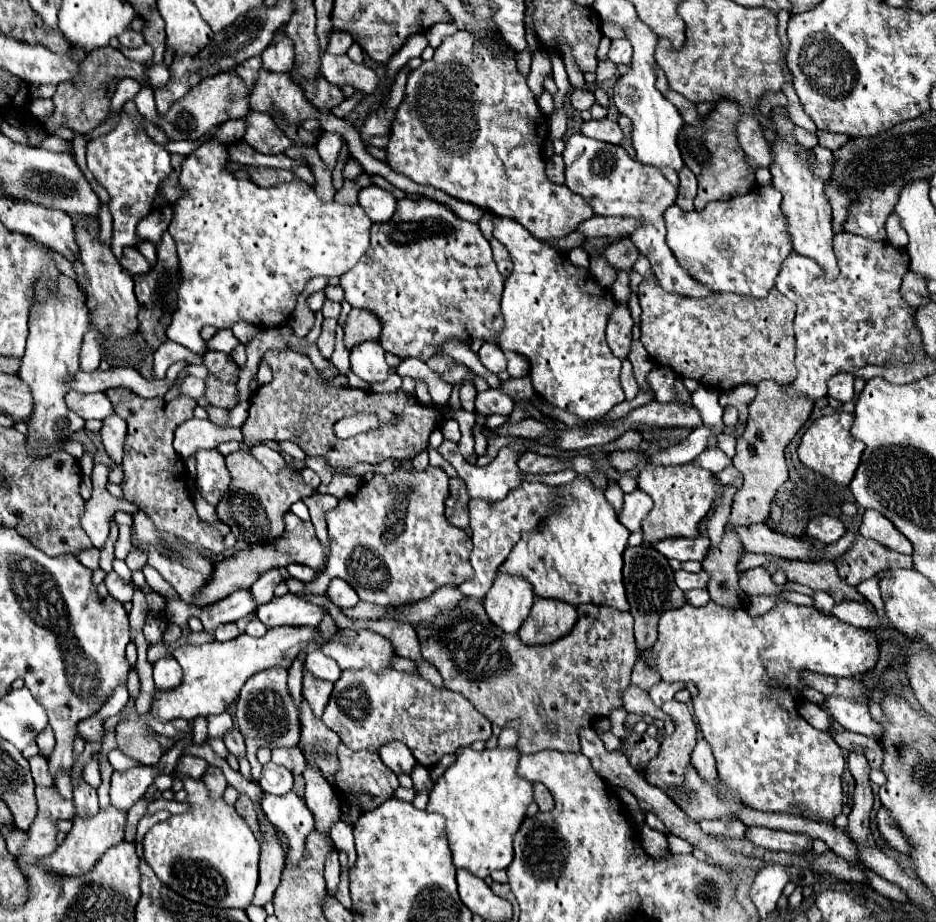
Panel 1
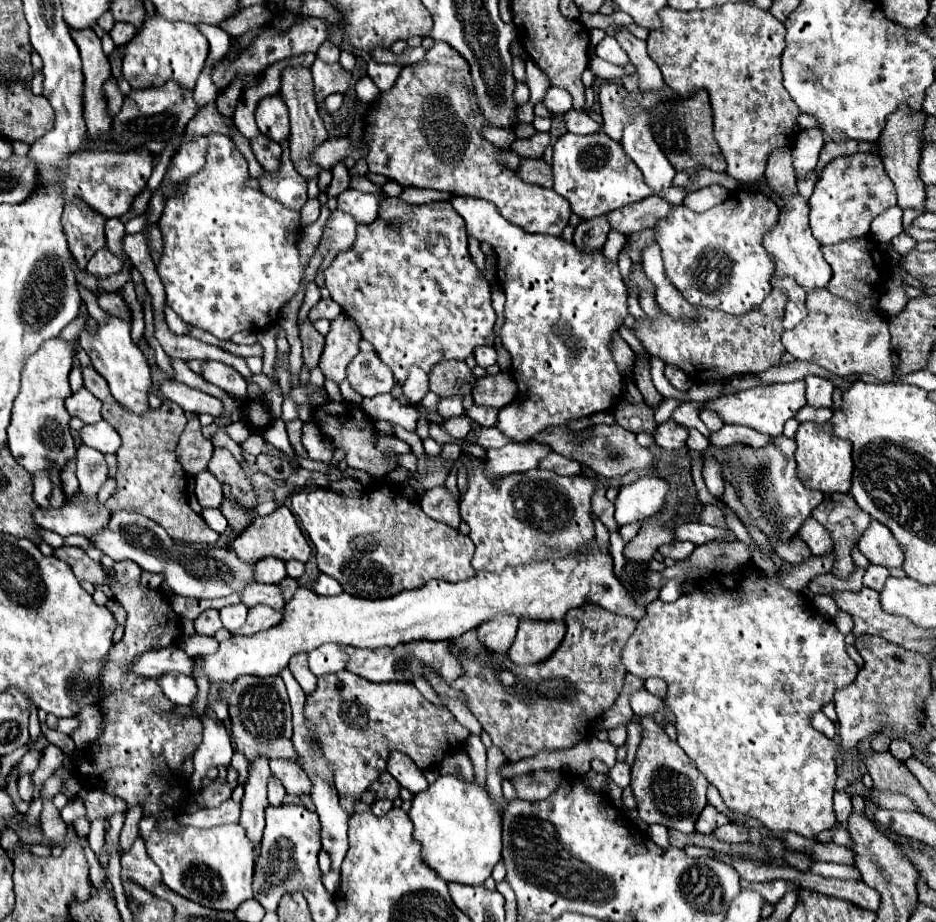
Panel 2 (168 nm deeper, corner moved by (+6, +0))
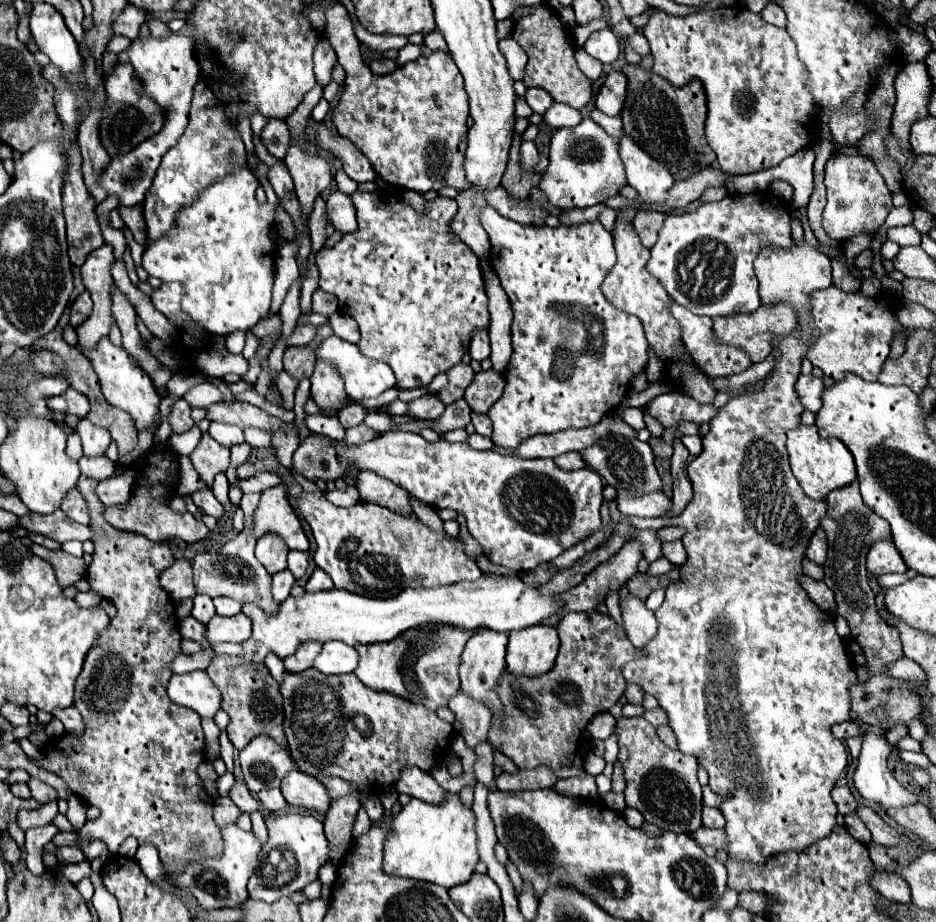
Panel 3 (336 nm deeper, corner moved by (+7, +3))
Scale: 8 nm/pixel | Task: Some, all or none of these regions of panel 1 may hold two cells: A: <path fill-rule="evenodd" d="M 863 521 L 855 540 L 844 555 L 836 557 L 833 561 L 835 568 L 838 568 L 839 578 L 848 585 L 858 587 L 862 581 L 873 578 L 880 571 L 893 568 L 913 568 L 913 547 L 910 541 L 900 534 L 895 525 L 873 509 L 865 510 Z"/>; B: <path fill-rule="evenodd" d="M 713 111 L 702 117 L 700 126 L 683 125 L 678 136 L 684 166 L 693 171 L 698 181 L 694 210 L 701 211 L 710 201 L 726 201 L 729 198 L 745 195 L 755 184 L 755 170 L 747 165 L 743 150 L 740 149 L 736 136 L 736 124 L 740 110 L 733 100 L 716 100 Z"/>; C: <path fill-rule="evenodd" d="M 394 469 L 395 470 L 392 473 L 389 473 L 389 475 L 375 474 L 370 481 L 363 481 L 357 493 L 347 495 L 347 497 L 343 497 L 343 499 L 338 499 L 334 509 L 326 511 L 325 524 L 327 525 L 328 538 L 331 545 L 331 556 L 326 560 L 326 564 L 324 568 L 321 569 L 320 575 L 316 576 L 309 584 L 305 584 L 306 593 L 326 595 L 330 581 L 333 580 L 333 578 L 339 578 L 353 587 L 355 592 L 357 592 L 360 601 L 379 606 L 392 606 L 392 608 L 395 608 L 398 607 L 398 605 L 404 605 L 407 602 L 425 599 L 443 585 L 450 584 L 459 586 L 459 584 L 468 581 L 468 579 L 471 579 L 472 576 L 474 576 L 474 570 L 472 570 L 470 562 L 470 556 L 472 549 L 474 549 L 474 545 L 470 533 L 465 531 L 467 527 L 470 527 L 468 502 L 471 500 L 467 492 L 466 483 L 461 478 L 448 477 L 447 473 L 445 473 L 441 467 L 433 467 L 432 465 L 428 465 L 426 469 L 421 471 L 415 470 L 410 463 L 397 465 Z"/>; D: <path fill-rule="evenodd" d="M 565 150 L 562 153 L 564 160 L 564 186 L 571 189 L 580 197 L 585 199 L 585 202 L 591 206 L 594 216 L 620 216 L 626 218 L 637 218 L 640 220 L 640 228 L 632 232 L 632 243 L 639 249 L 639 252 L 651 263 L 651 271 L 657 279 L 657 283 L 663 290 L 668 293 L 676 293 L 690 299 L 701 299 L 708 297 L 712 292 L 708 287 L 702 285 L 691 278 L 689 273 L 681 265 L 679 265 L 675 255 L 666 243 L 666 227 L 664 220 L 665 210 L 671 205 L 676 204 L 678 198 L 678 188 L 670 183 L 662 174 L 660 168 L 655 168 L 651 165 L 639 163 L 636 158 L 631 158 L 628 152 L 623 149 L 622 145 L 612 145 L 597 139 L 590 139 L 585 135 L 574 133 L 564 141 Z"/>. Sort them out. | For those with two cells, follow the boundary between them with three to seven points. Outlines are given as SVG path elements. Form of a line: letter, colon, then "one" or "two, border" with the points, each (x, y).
A: two, border (857, 533), (867, 538), (873, 538), (884, 546), (911, 556)
B: one
C: two, border (450, 478), (447, 482), (447, 495), (444, 500), (444, 515), (453, 524), (464, 530)
D: one

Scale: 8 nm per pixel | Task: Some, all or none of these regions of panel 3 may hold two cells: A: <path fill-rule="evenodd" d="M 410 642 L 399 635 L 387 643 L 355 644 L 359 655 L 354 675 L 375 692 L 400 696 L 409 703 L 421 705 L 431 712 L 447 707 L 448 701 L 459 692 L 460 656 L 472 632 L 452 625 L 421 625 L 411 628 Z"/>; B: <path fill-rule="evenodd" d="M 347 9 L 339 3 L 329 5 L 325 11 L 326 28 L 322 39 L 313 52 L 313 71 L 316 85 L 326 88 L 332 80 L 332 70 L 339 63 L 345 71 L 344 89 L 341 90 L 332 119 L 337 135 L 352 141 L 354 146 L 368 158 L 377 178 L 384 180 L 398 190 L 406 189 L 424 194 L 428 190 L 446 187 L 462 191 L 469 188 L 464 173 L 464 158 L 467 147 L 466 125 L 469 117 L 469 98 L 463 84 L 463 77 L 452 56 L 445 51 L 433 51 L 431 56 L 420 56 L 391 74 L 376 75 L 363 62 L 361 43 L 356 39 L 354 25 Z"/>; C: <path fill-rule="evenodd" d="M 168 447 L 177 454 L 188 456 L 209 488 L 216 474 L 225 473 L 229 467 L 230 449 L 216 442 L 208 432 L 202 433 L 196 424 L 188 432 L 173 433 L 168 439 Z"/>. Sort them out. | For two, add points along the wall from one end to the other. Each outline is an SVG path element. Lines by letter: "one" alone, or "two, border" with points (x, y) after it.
A: one
B: two, border (324, 34), (335, 53), (337, 62)
C: two, border (202, 433), (196, 445), (189, 456)

